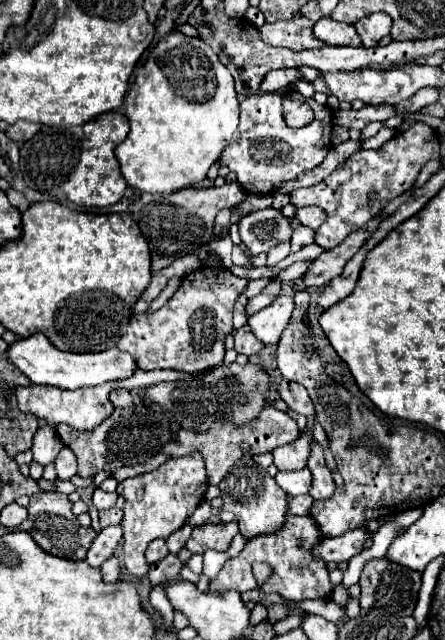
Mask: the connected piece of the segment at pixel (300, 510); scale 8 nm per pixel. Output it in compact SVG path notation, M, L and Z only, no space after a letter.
M310 494L288 498L288 514L310 514L314 498Z

